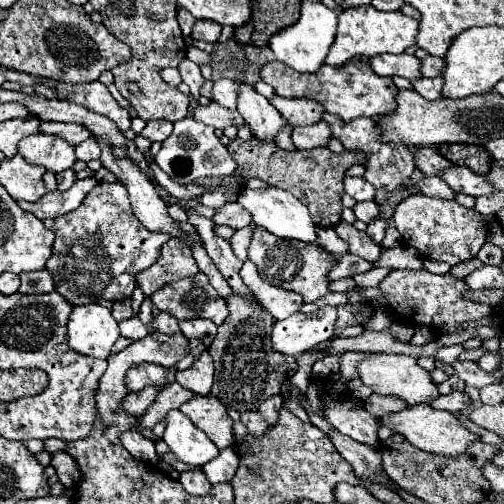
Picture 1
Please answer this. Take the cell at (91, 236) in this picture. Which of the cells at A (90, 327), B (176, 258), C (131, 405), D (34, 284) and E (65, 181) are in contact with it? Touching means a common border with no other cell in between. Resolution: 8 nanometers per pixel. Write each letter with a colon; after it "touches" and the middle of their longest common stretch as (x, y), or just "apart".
A: touches (84, 304)
B: touches (152, 264)
C: apart
D: touches (51, 277)
E: apart

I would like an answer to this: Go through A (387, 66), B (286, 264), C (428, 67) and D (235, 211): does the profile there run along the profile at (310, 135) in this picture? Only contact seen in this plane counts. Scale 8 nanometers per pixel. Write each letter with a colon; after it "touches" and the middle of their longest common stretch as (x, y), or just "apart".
A: apart
B: apart
C: apart
D: apart

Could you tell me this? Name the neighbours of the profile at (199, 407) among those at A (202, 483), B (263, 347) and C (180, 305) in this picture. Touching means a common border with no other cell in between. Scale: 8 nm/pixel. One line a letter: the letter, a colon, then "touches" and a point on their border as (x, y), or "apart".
A: apart
B: touches (219, 400)
C: apart

